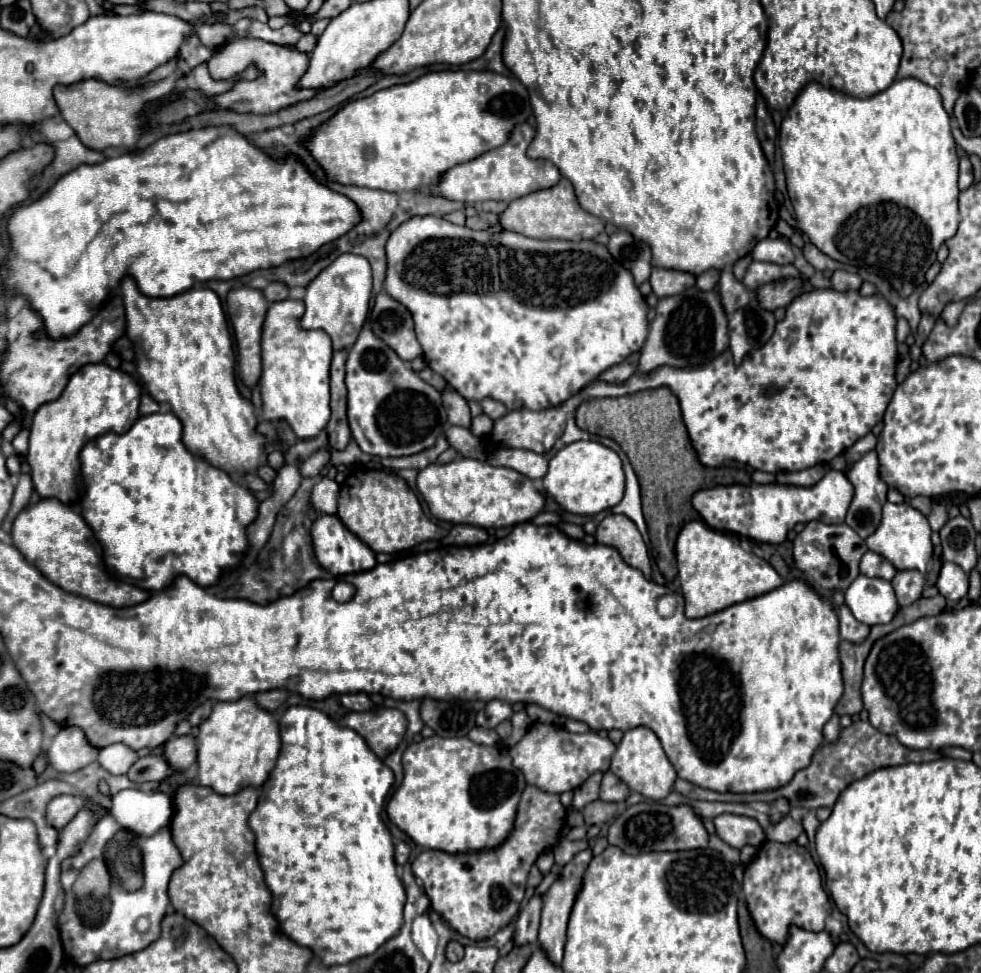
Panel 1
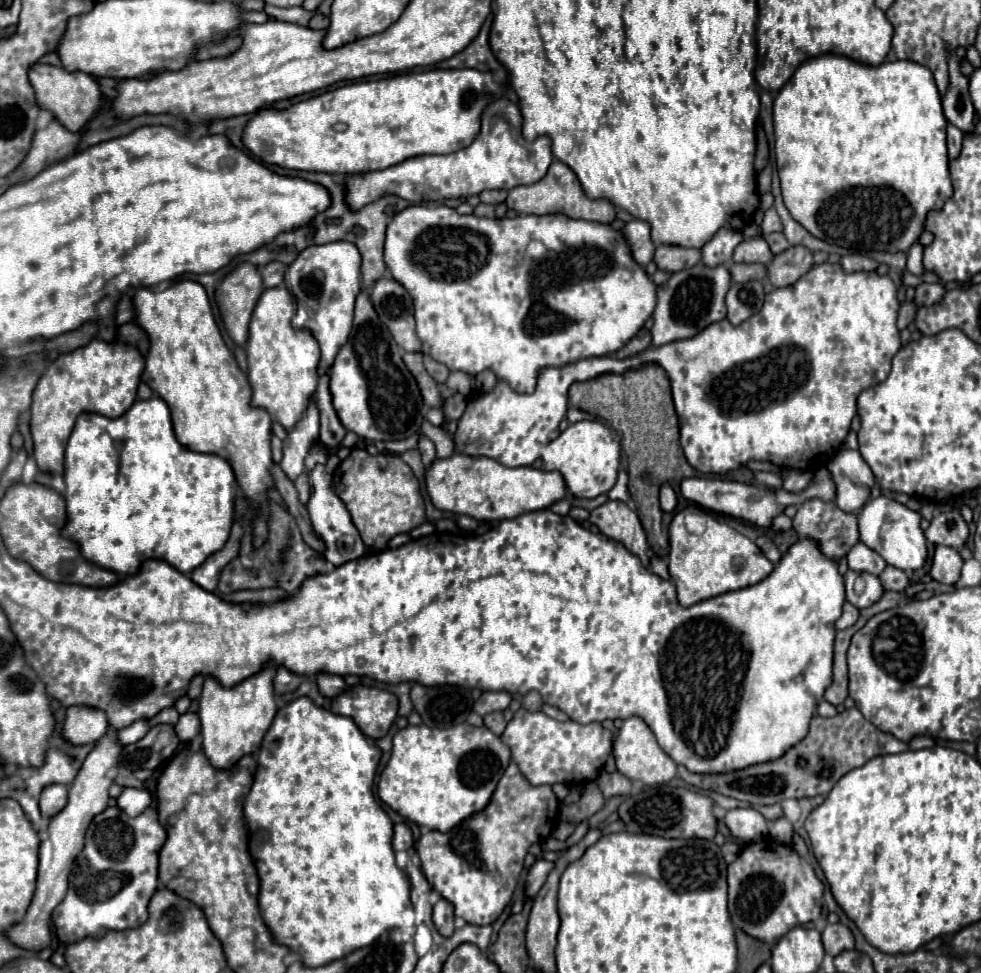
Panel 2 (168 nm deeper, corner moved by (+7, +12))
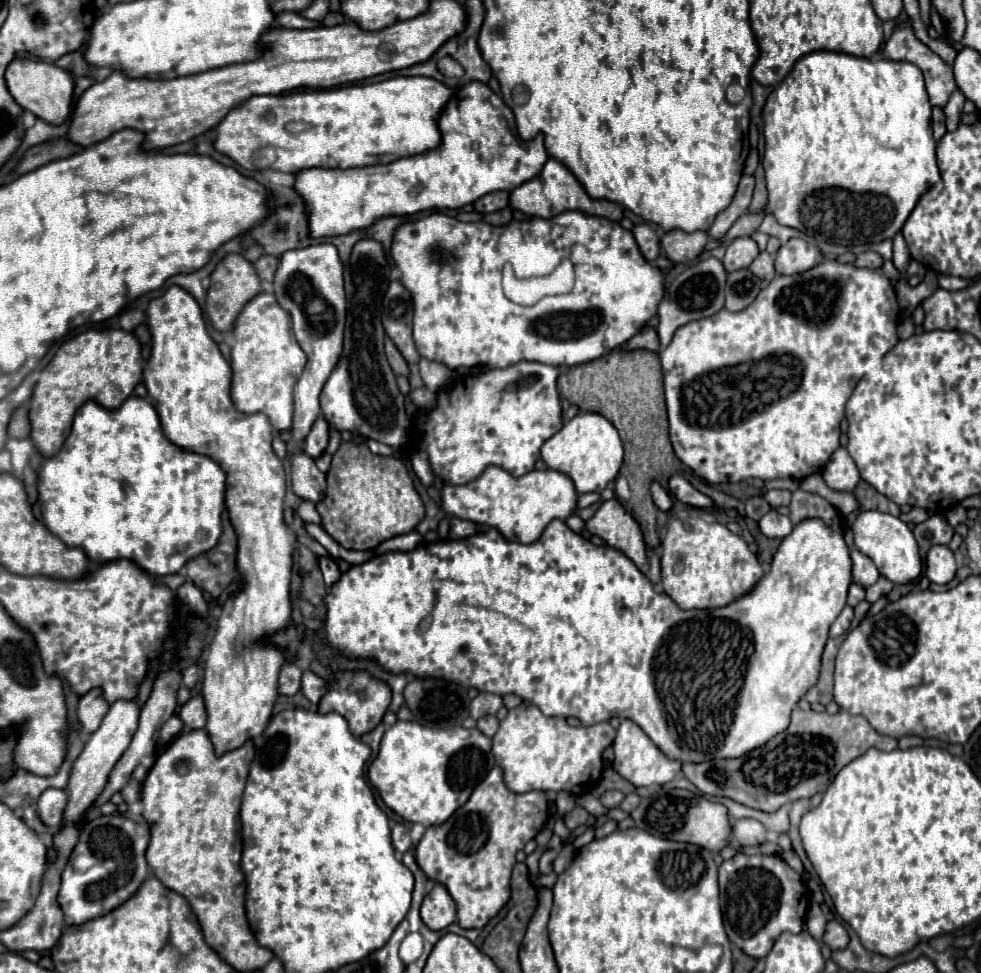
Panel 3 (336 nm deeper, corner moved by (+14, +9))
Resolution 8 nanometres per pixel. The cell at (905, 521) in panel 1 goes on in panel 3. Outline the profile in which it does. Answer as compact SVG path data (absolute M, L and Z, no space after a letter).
M869 510L869 512L859 514L859 518L855 520L855 524L851 528L855 534L855 546L877 564L879 574L885 576L887 580L891 580L895 584L907 584L921 574L919 546L913 538L913 532L909 530L909 526L903 520L899 520L897 516Z

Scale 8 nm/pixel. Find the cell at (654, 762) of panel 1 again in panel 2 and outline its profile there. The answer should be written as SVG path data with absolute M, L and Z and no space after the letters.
M636 715L624 719L624 723L618 731L618 737L614 741L612 755L614 755L614 761L616 761L616 769L622 775L626 775L632 781L640 781L644 785L668 783L676 775L676 763L660 749L660 745L656 743L656 737L650 731L650 727Z

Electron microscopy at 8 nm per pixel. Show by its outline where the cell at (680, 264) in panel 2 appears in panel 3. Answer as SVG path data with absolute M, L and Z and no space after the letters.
M669 230L663 238L661 238L661 250L663 254L667 254L675 264L679 262L691 262L695 260L705 244L707 244L707 232L683 232L683 230Z

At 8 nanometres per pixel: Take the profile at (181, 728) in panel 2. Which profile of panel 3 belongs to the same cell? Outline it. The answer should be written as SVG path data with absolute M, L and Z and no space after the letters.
M197 694L191 700L187 700L179 712L185 730L195 730L195 728L205 728L207 724L207 710L205 710L205 702L203 696Z

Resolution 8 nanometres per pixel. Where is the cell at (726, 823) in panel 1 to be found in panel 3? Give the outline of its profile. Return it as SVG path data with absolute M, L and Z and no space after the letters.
M735 820L733 822L733 838L741 846L759 846L767 840L767 830L757 820Z

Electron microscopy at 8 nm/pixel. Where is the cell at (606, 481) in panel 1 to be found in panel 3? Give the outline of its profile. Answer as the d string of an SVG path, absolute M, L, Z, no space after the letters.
M579 412L557 434L553 434L541 448L541 458L545 460L545 464L553 470L559 470L571 476L579 494L603 492L603 488L611 480L615 480L623 457L623 444L615 426L597 412Z

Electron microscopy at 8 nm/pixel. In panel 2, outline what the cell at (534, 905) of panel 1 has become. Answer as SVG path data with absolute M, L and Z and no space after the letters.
M544 859L536 861L536 863L530 867L530 871L528 871L528 875L526 875L526 881L524 881L526 901L532 901L532 899L534 899L534 895L536 895L536 893L540 891L540 887L544 885L544 881L546 881L550 869L552 869L552 863L550 863L550 861L544 861Z

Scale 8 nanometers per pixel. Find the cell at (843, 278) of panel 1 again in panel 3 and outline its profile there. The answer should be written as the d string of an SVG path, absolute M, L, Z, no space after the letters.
M867 250L867 252L863 252L863 254L857 256L855 266L859 266L859 268L881 268L883 266L883 258L877 252Z

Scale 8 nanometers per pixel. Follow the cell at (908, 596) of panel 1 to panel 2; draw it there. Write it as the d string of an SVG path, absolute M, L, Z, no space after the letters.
M888 565L884 569L884 573L880 573L880 581L882 581L884 589L888 589L888 591L904 591L910 583L910 577L906 571Z

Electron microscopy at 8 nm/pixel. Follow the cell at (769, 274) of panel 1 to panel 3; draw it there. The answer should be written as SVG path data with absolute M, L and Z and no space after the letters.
M745 236L745 238L735 238L729 246L727 246L727 252L725 252L725 258L723 258L723 266L727 272L735 272L735 270L741 270L741 268L747 268L759 254L759 248L755 244L753 238Z

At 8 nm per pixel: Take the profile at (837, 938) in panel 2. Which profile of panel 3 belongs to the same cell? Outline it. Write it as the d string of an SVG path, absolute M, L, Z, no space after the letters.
M831 920L831 922L827 924L823 942L825 942L831 950L847 948L847 944L849 944L849 934L847 934L847 930L845 930L837 920Z

